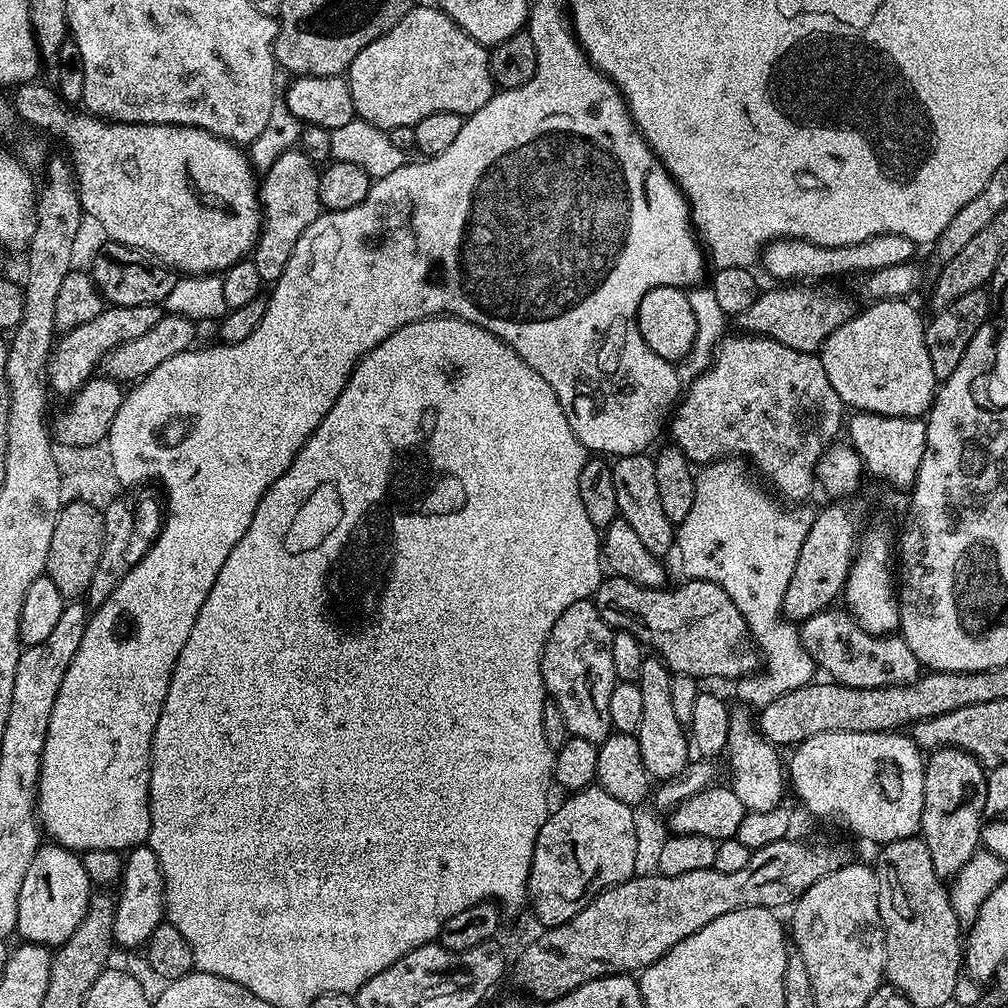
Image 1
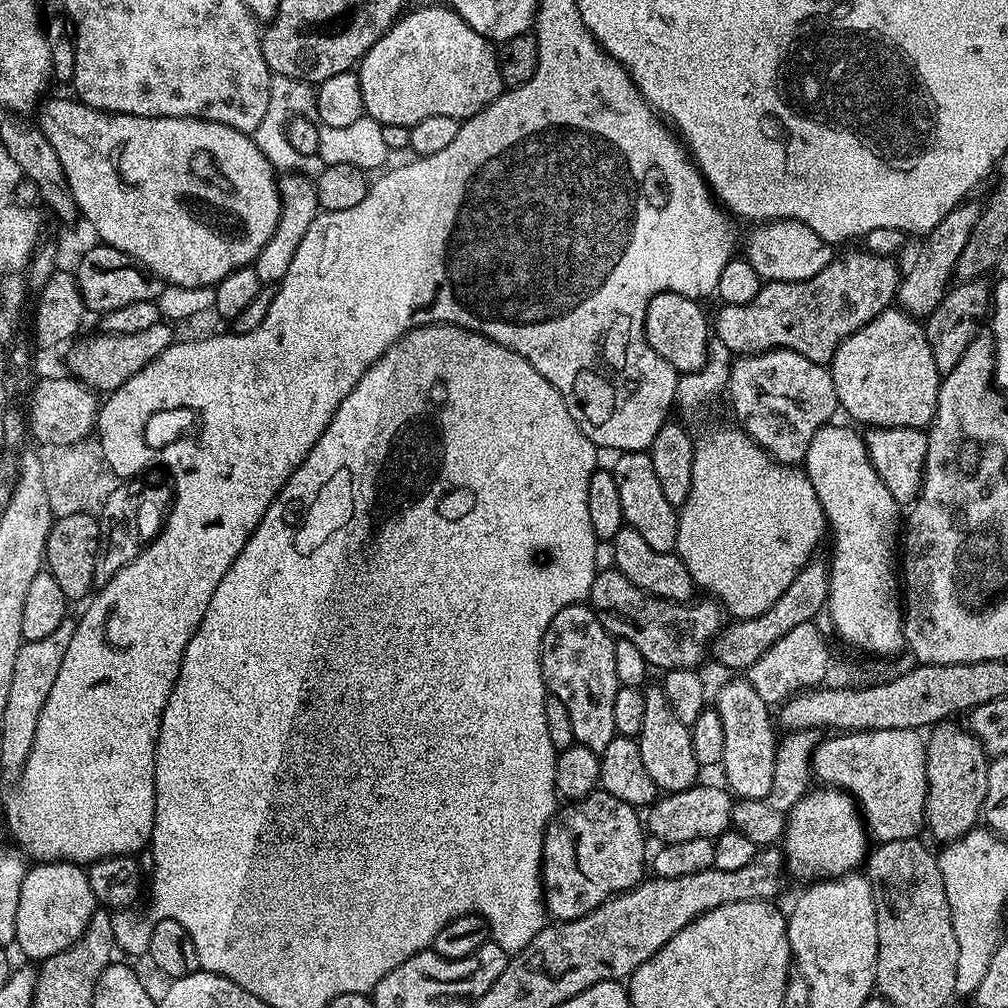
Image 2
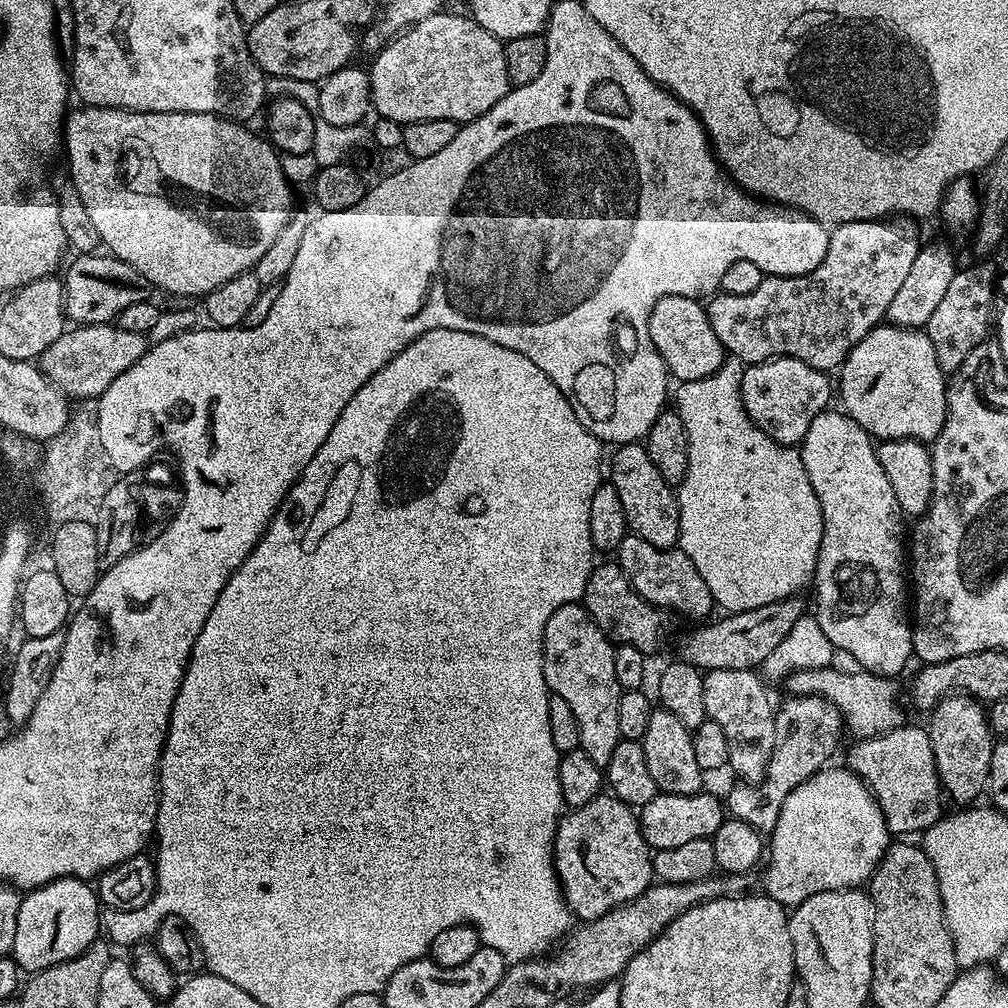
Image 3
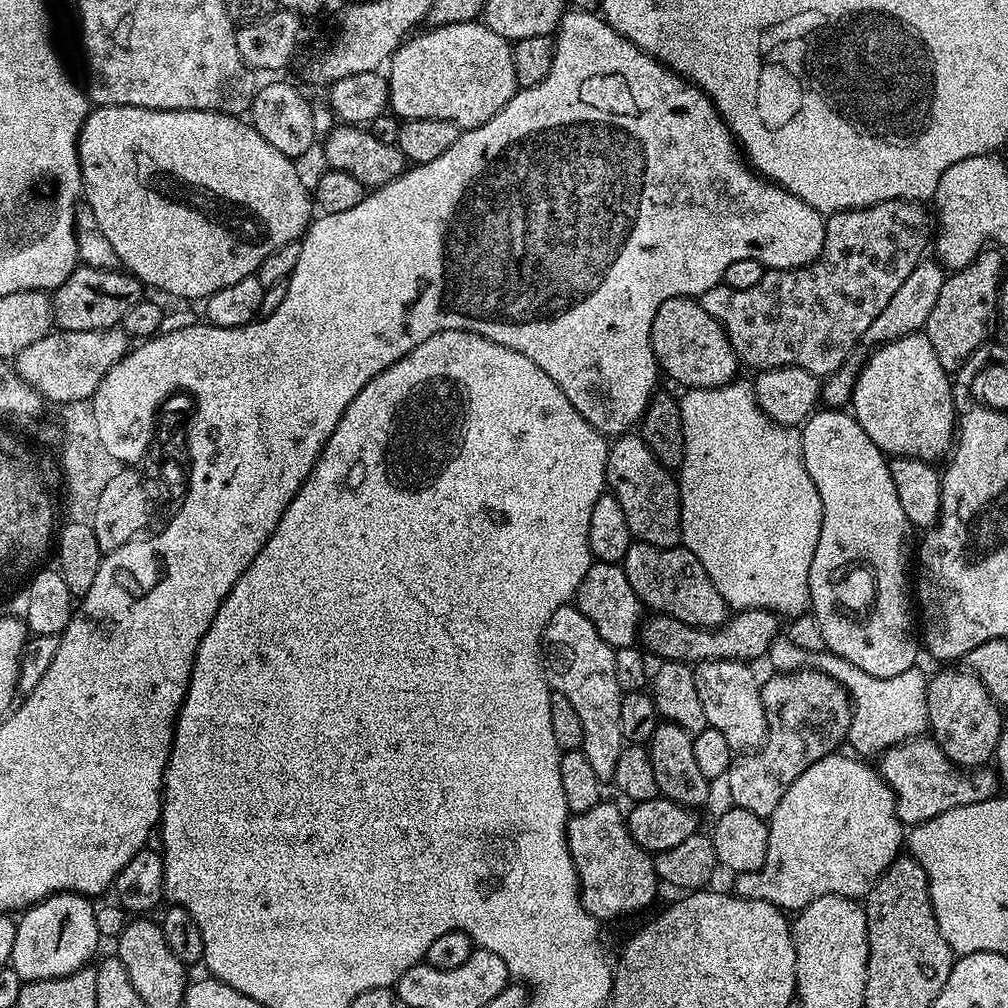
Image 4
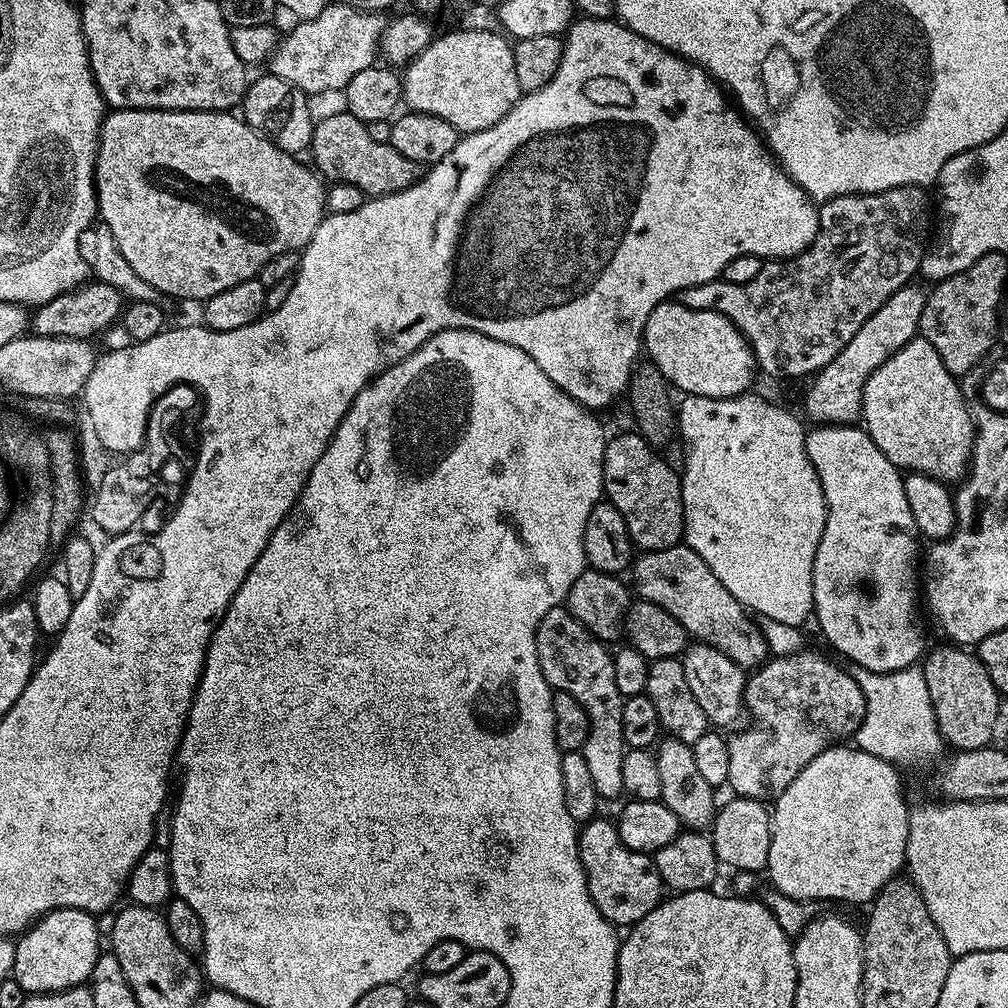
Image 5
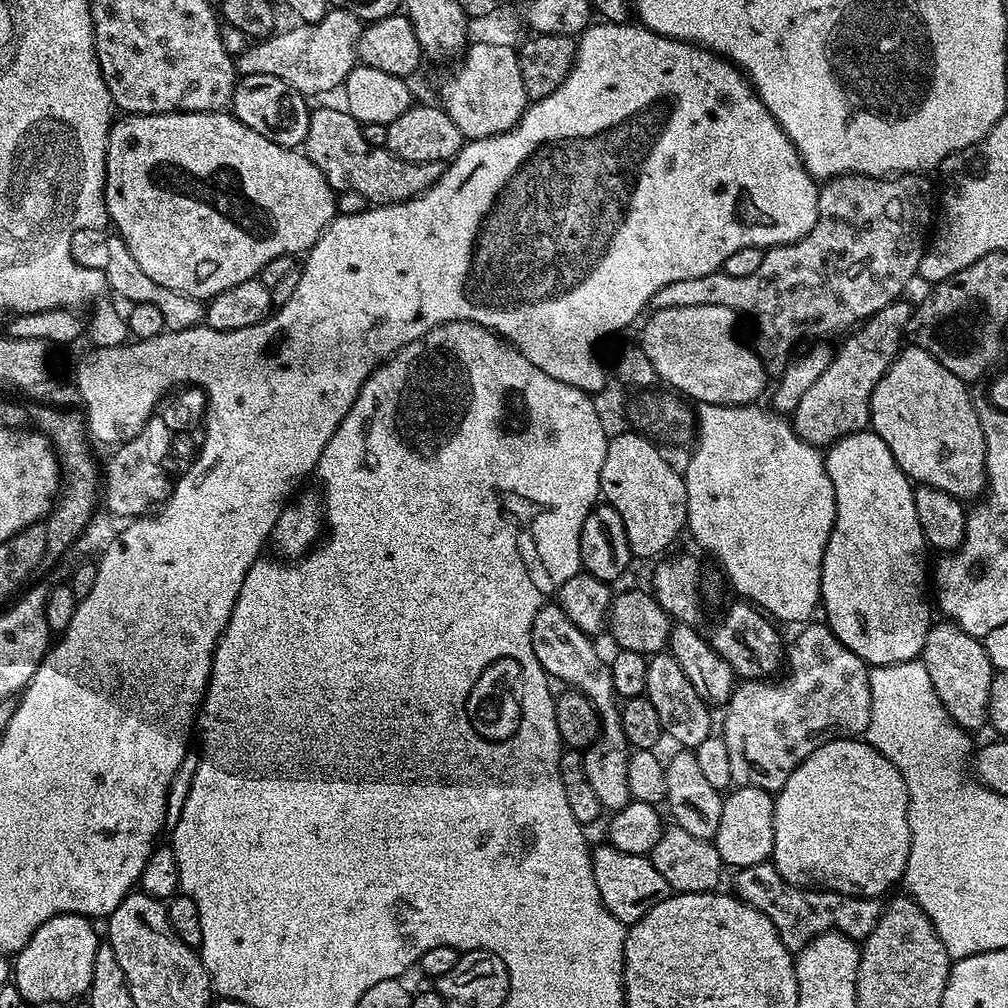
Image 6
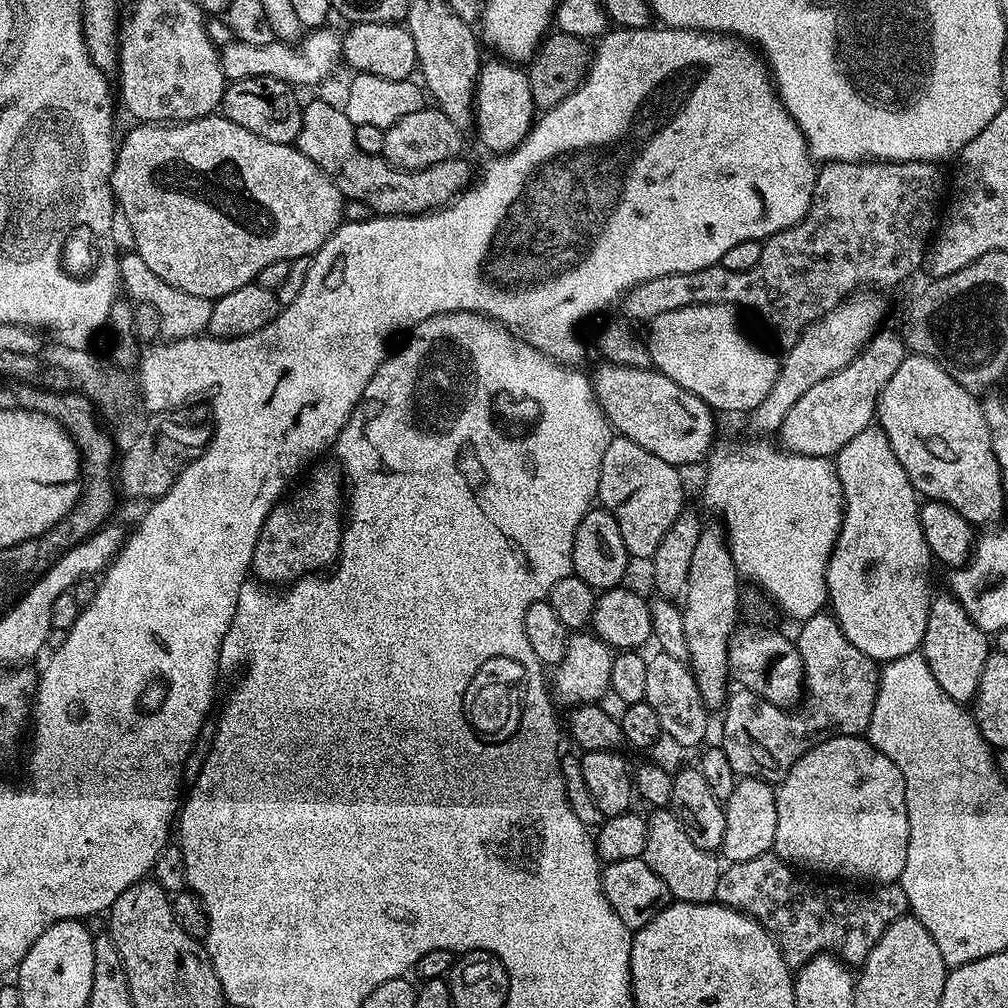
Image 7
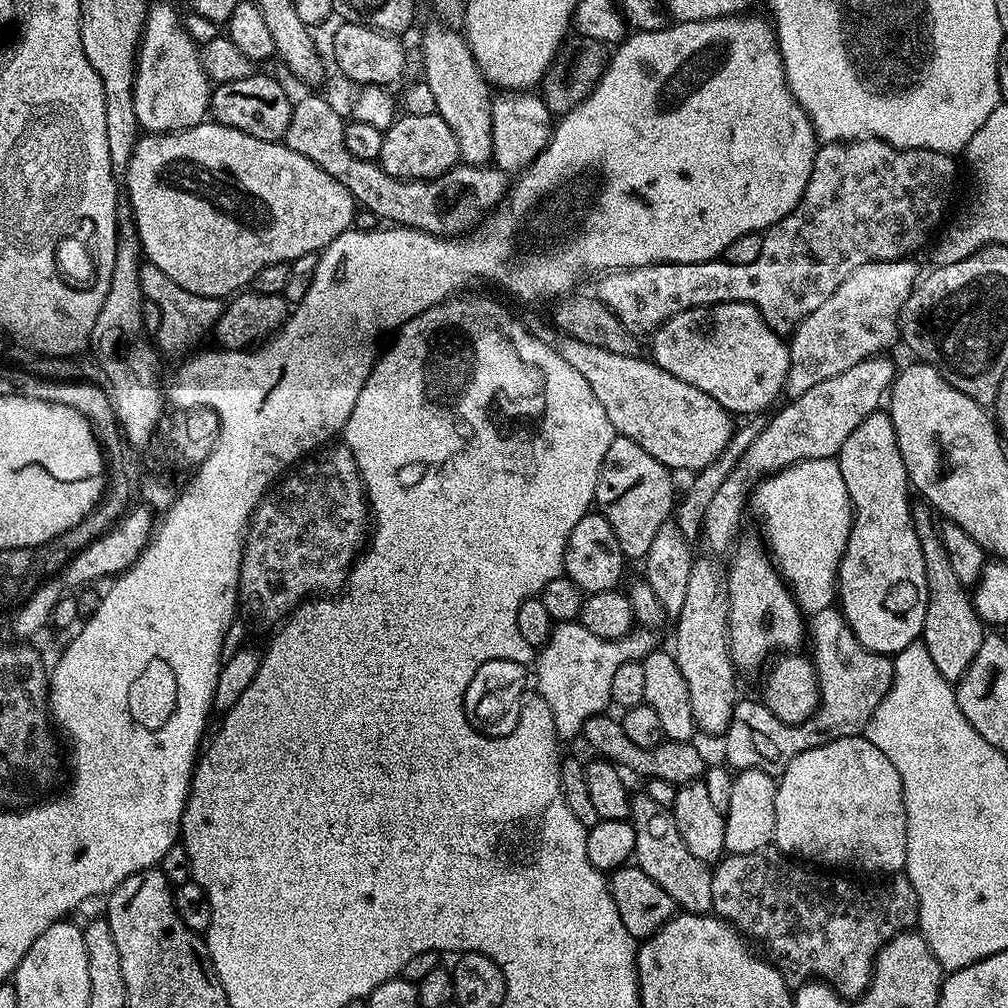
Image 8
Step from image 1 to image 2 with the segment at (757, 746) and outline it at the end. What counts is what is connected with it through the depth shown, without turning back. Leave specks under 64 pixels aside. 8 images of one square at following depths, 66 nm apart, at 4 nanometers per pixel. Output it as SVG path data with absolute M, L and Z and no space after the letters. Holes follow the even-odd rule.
M740 678L728 680L721 686L714 707L722 718L722 727L726 734L726 754L722 761L722 769L724 768L724 776L728 779L726 784L733 797L757 800L768 796L770 782L774 782L774 762L778 743L773 717L772 720L768 717L770 704L754 690L747 678Z

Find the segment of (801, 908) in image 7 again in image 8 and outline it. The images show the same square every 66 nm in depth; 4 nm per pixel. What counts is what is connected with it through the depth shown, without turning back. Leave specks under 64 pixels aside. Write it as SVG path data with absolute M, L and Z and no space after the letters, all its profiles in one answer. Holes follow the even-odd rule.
M769 846L762 850L754 850L754 854L728 854L715 865L712 874L712 885L710 886L710 898L712 899L712 912L731 924L737 932L745 937L757 940L758 943L764 944L763 951L767 959L775 964L776 969L782 974L782 978L790 986L799 986L812 981L831 984L842 998L859 998L868 990L868 983L872 981L872 967L876 964L876 956L884 945L892 939L898 932L912 930L917 927L920 907L914 894L914 886L910 886L907 875L892 874L887 878L880 878L877 884L859 884L856 880L847 880L844 876L827 876L827 871L817 870L812 866L805 866L795 859L789 858L775 846Z

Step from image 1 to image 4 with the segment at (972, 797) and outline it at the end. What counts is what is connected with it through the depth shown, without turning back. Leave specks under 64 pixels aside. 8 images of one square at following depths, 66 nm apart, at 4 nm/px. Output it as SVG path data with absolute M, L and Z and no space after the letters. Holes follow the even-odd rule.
M948 666L945 672L928 681L928 727L931 739L944 751L946 758L965 770L987 765L995 757L1000 732L1006 720L1000 717L1001 705L982 686L973 672L960 666Z

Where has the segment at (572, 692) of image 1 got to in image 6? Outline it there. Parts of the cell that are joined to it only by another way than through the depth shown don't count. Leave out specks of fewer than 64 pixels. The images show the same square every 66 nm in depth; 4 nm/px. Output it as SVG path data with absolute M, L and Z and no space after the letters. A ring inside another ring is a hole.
M549 602L534 614L534 622L530 630L530 638L534 646L534 654L549 677L558 679L569 689L581 692L592 704L596 716L600 719L600 732L589 748L583 749L584 769L586 778L598 798L601 809L609 813L617 812L632 801L629 785L630 754L633 749L628 747L626 734L622 734L622 718L620 704L614 690L612 669L600 657L595 648L593 637L588 636L561 610L560 605Z

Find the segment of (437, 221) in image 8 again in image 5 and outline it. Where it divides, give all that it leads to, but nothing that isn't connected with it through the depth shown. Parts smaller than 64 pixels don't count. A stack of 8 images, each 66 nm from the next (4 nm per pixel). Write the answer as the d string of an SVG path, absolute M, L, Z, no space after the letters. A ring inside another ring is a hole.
M347 110L332 112L315 121L310 155L315 171L325 181L358 186L358 190L362 190L368 198L389 196L398 190L406 190L422 175L422 165L406 158L406 154L398 154L392 144L374 142L366 130L365 121Z

